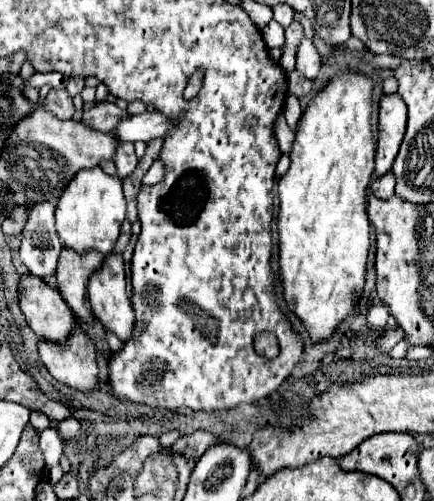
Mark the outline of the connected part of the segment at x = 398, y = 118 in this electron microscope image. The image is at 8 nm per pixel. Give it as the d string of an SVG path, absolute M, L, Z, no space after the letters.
M390 94L380 100L380 126L378 126L380 134L378 134L378 150L376 150L378 176L384 176L392 170L394 158L398 154L398 146L404 138L406 114L408 108L398 94Z

